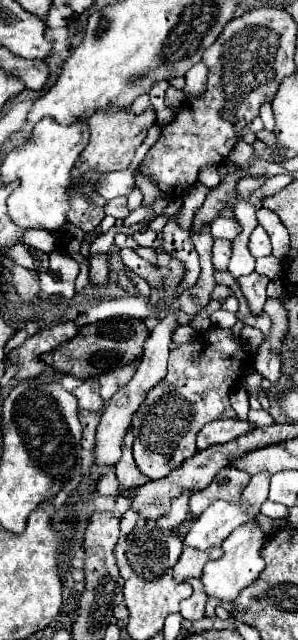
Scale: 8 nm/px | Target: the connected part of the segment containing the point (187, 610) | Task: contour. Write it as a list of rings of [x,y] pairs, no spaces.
[[[188,579],[188,583],[194,587],[194,593],[186,601],[180,603],[180,613],[188,621],[198,621],[206,615],[206,593],[200,579]]]

